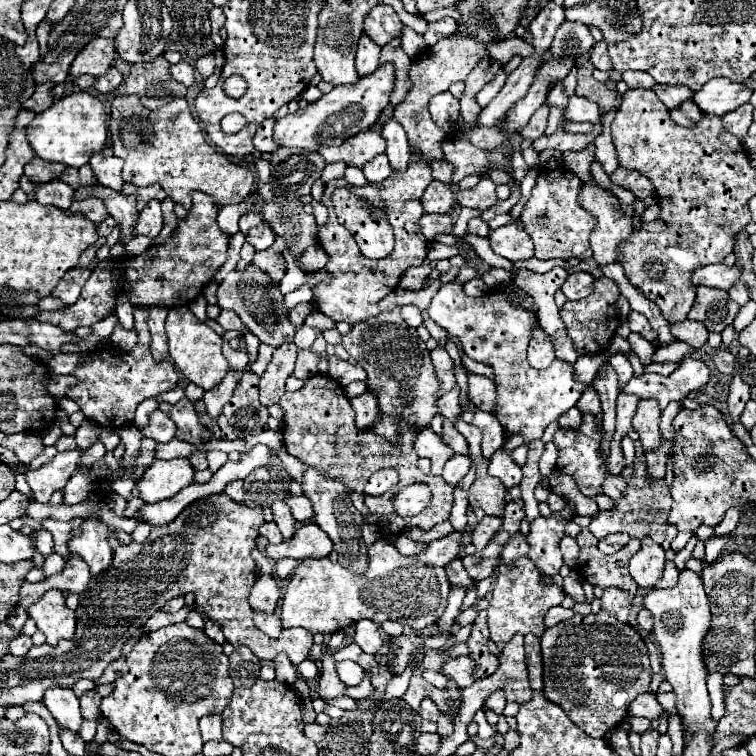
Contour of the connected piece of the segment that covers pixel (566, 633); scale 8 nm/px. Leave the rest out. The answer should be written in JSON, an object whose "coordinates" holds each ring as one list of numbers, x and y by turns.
{"coordinates":[[601,610,599,614,575,614,541,636,543,694,561,706,567,716,589,736,601,738,627,716,631,700,649,690,651,666,647,646,631,624,619,622]]}

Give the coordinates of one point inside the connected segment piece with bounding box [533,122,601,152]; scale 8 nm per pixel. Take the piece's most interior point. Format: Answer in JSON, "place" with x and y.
{"place":[560,140]}

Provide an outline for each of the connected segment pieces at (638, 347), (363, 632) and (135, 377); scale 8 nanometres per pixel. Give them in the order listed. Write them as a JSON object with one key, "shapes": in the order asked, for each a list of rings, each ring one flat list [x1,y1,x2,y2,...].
{"shapes":[[[631,332,627,340,629,340,633,352,641,358,641,364,651,364,651,356,655,352,655,346,651,346,651,342,647,342,641,334,635,334,635,332]],[[359,620,359,622,355,622,353,640,367,654,377,654,379,648,383,646,383,640,379,636,379,626,375,622,371,622,371,620]],[[149,308,134,309,134,329,139,334,139,340,131,352,123,352,123,350,117,350,113,346,103,346,93,354,93,358,87,364,79,366,73,372,73,376,79,378,79,384,69,388,67,396,73,398,81,406,83,414,91,422,95,422,103,428,117,430,117,428,133,424,135,408,143,400,153,398,161,392,173,390,177,386,179,376,177,376,175,366,169,360,157,362,149,352,151,338,149,338,147,318,149,318]]]}

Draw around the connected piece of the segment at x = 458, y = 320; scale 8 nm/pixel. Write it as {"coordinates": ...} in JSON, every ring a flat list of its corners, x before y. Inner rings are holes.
{"coordinates":[[447,282,433,296,427,314,439,326,443,326,451,338,457,338,463,352,495,370,497,404,493,414,499,418,505,430,523,432,525,442,541,438,551,422,557,422,571,406,577,404,587,384,577,382,573,376,573,364,555,360,545,370,535,370,527,362,527,346,537,316,531,310,515,306,507,292,489,290,479,298,471,298,463,292,459,282]]}

